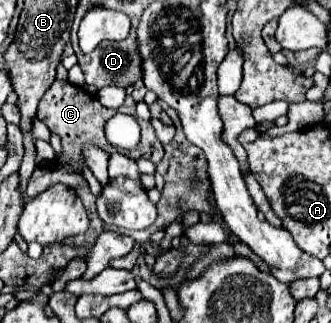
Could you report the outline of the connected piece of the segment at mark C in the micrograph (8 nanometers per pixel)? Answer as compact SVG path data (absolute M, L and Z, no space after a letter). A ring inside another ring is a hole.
M54 81L52 87L44 93L44 97L40 99L40 105L38 105L38 119L52 131L56 133L60 139L62 139L62 147L64 147L64 155L62 157L56 157L50 167L60 167L60 169L66 169L70 171L70 167L66 163L74 163L78 167L84 167L84 161L82 161L82 147L88 145L88 143L94 143L94 145L100 145L102 149L106 149L108 153L114 153L116 149L106 141L104 137L104 125L106 121L116 115L116 109L106 109L100 105L100 101L90 95L86 89L82 87L74 87L72 83L68 81Z

